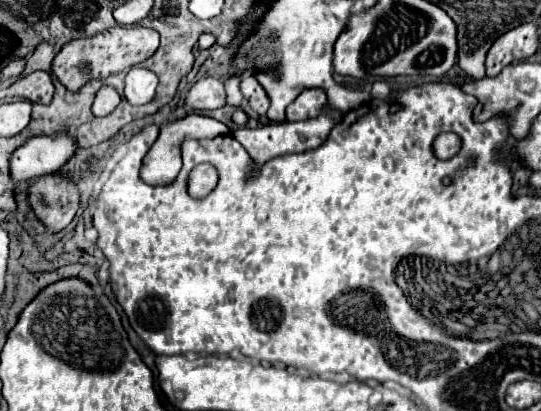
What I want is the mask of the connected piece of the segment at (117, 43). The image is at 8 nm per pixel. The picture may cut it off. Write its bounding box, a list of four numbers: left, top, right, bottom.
[52,26,160,90]

